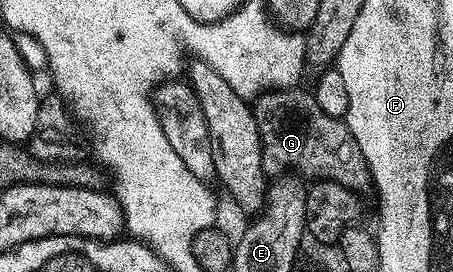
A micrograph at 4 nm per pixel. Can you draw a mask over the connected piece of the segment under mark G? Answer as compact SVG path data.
M304 87L278 88L261 93L252 101L253 117L259 130L259 142L261 143L261 164L270 177L280 178L286 174L292 174L298 178L304 178L309 182L330 180L341 184L344 188L361 190L364 184L370 183L369 168L365 164L363 154L355 142L355 138L349 133L344 119L329 117L319 108L319 103L312 91L304 92Z

